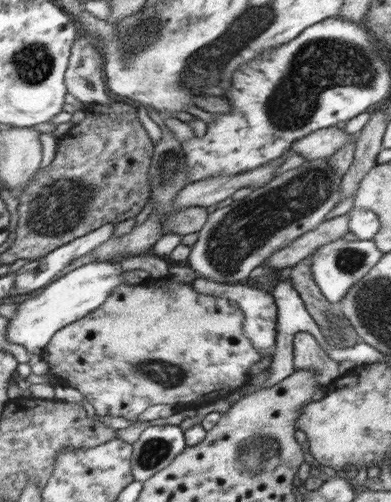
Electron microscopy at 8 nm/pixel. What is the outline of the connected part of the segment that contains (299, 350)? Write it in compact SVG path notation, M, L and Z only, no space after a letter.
M296 332L293 336L293 366L295 370L310 369L318 373L318 384L324 388L338 369L338 364L306 332Z

